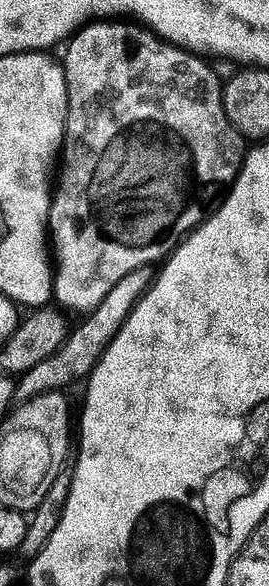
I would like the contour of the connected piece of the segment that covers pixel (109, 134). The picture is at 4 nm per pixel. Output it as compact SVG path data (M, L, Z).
M101 20L78 30L73 38L77 46L71 47L66 52L65 58L63 57L65 79L69 89L67 107L69 115L65 129L63 161L59 166L59 181L56 183L49 207L49 232L51 250L55 255L53 296L56 305L65 312L74 310L79 316L90 315L93 310L99 308L109 297L106 291L113 286L114 282L132 279L132 274L136 270L143 269L144 266L155 265L156 267L164 263L169 255L205 221L210 211L218 205L226 187L237 181L247 153L246 139L233 126L233 119L226 110L226 99L223 97L223 92L221 96L221 86L217 83L216 72L209 70L206 74L199 74L202 61L180 48L169 48L165 55L161 55L157 50L145 50L141 54L142 59L137 58L133 62L133 46L158 45L159 39L148 29L140 25L128 26L127 23L129 22L125 20Z

